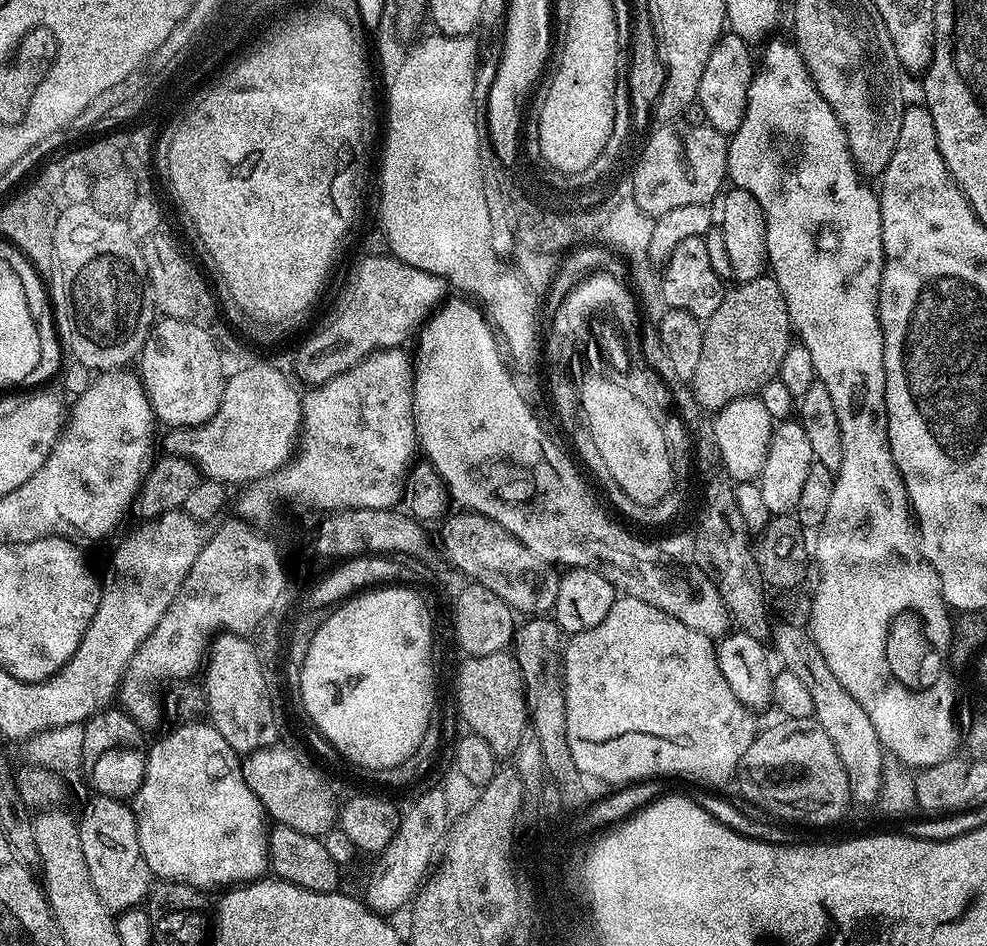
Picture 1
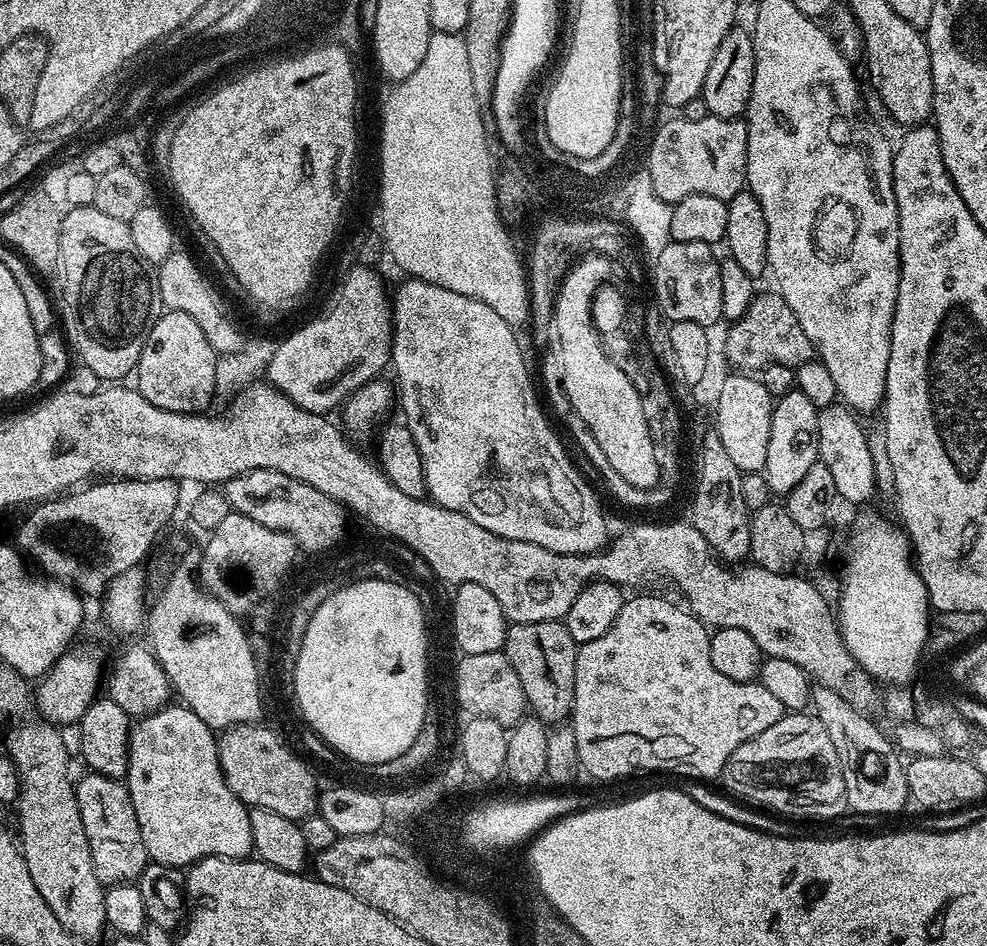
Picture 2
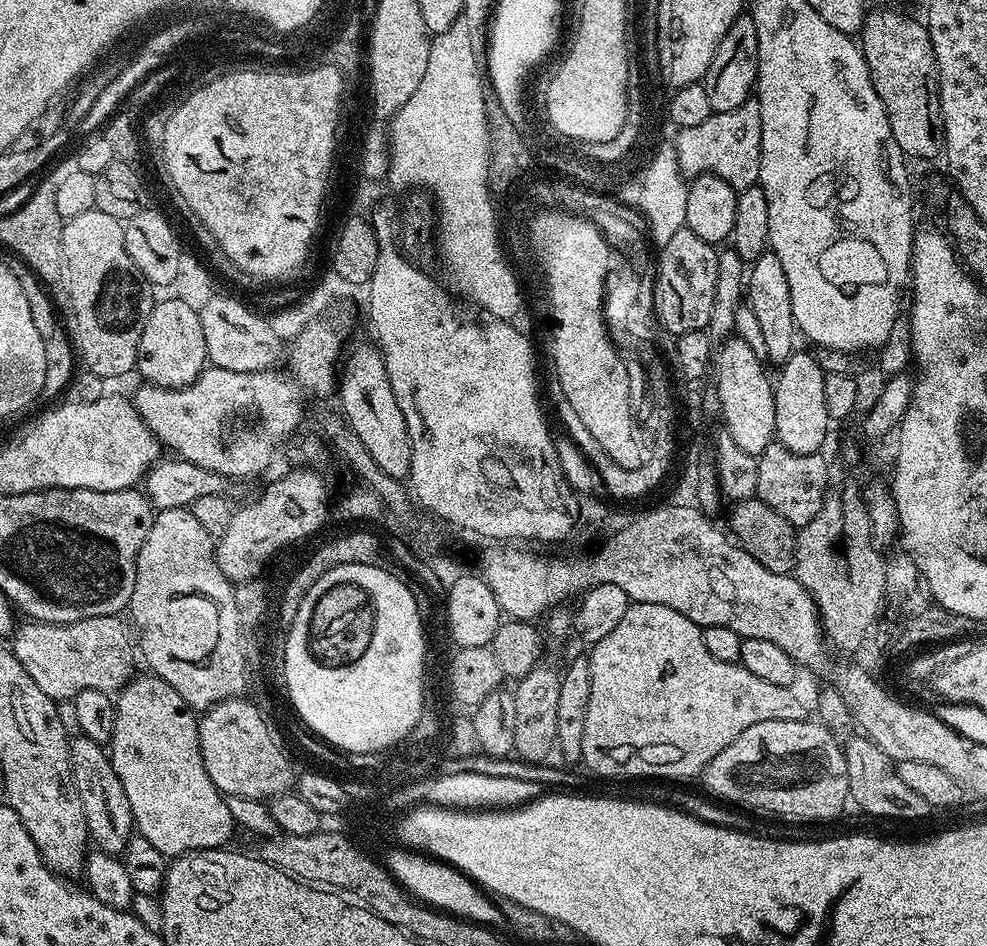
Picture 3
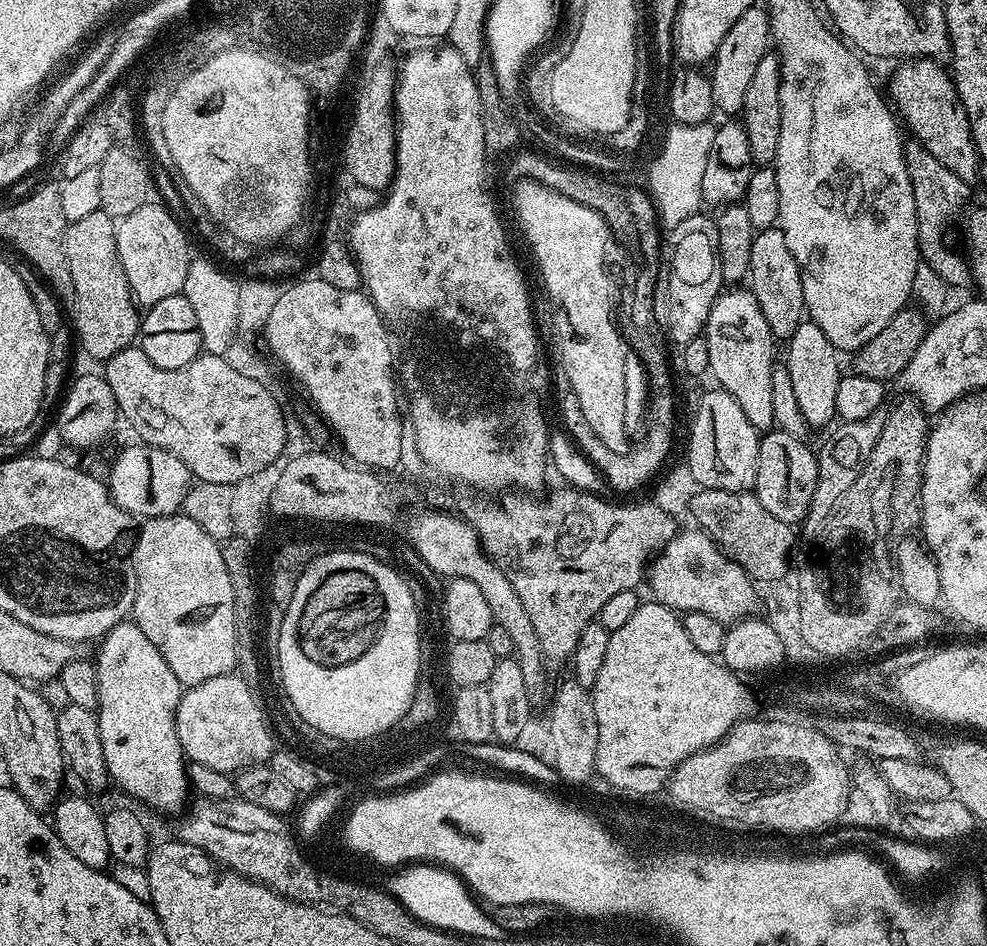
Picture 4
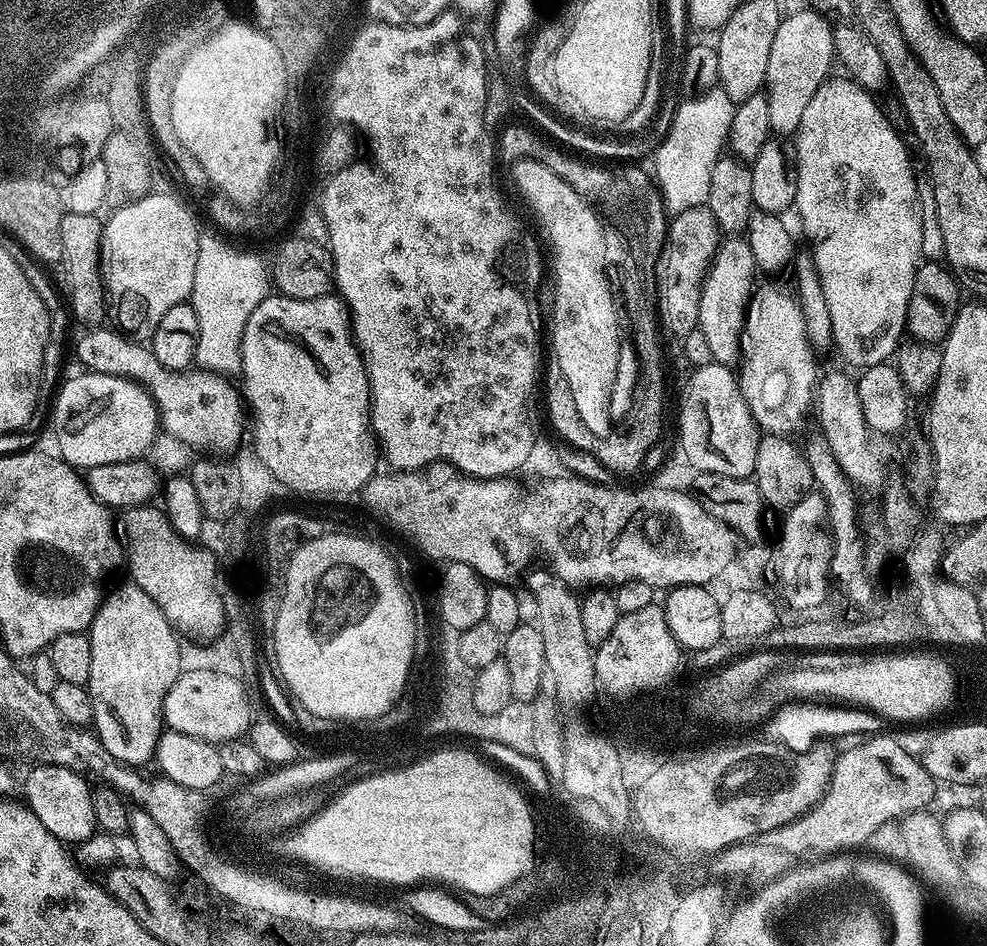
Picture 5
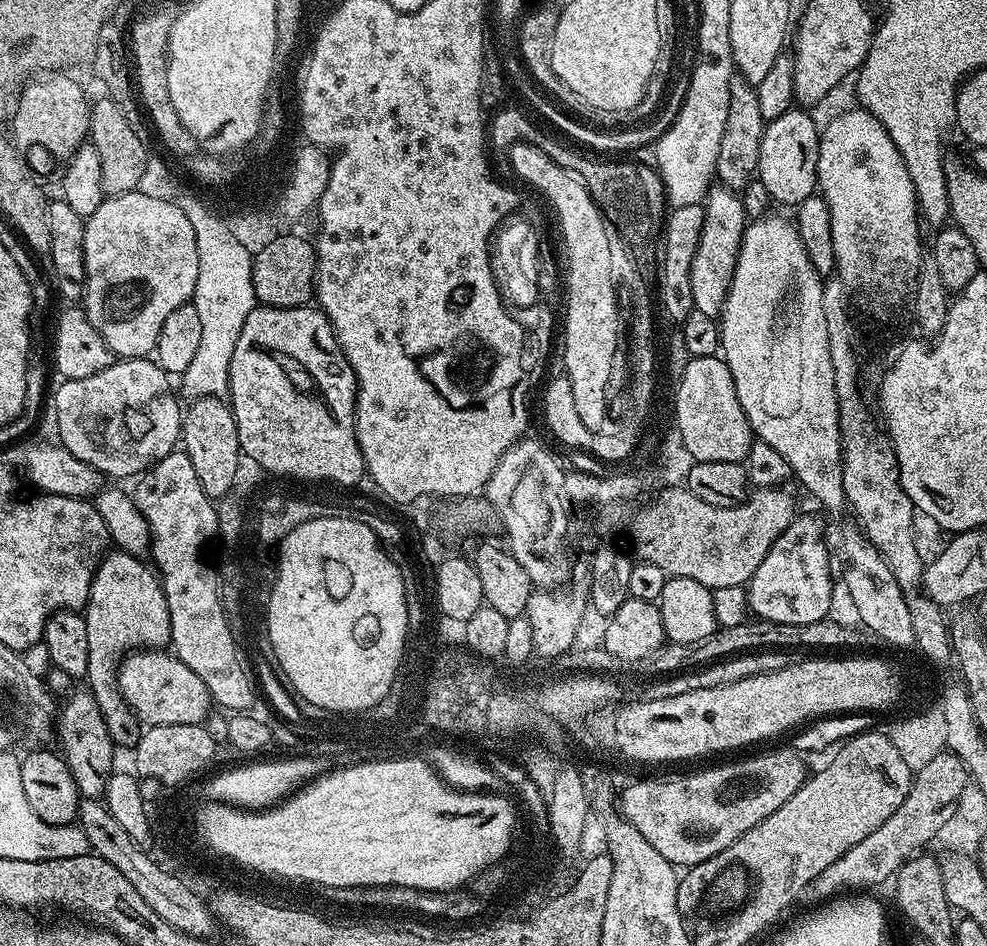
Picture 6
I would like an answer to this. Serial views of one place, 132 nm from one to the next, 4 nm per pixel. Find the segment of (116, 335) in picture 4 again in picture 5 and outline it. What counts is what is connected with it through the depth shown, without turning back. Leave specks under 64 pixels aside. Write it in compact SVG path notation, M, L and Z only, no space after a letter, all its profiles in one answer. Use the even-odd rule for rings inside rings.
M65 212L62 218L62 269L68 275L66 300L71 315L88 324L84 326L100 326L106 320L104 277L100 274L100 239L103 233L104 225L99 215Z

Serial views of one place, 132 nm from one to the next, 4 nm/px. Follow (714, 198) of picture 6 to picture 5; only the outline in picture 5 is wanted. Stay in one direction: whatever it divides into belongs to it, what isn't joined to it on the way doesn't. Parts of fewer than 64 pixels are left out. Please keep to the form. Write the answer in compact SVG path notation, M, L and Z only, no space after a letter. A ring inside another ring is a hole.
M728 238L721 243L712 259L708 277L702 286L702 298L698 306L699 328L706 334L710 354L717 364L735 365L741 359L740 339L744 333L744 319L748 314L748 304L752 301L754 283L752 275L758 269L754 262L754 250L750 250L747 239Z

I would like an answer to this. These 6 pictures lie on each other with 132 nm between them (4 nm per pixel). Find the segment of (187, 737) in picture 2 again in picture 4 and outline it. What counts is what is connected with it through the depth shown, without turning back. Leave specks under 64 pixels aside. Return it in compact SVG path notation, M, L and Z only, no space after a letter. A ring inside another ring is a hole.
M125 622L114 626L99 641L100 653L94 656L98 674L98 726L102 738L102 754L106 754L106 766L109 777L124 792L129 792L136 800L164 808L168 812L185 807L184 799L190 796L188 769L182 746L176 733L176 711L182 695L180 679L166 666L166 658L142 634L134 622Z

